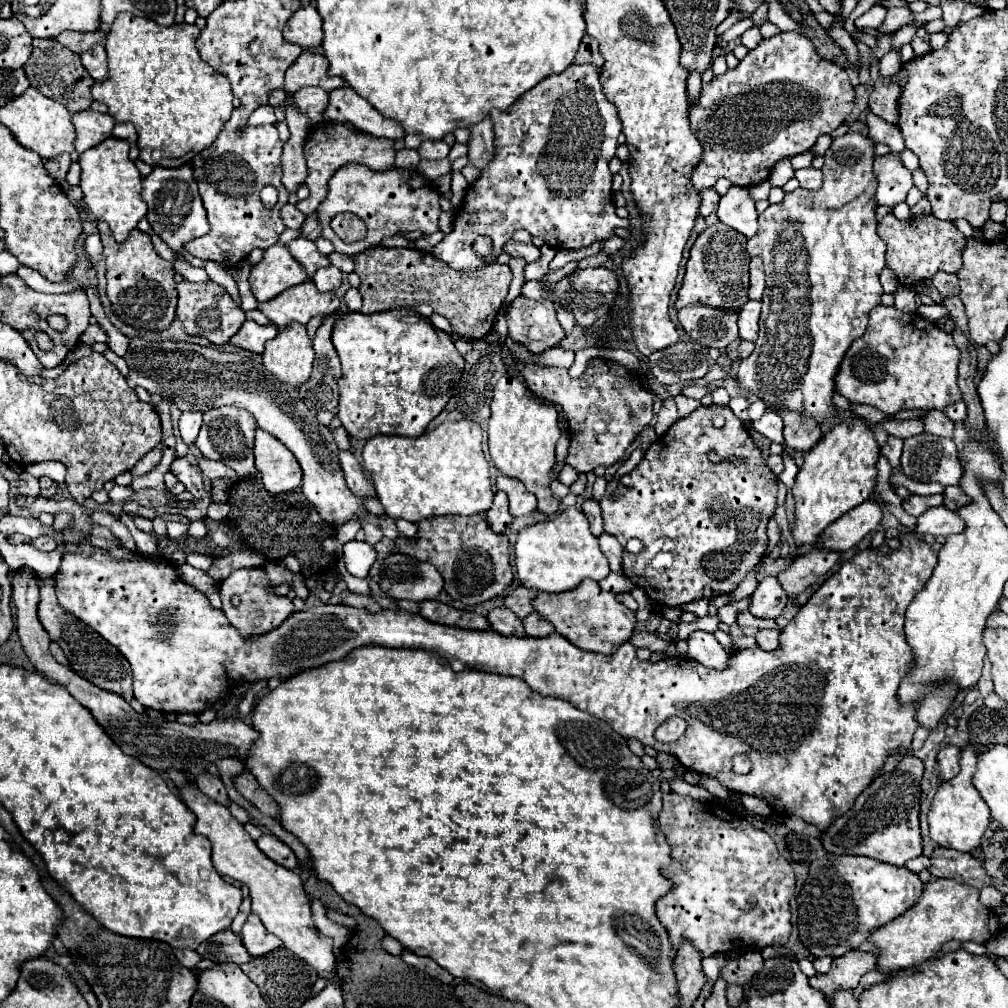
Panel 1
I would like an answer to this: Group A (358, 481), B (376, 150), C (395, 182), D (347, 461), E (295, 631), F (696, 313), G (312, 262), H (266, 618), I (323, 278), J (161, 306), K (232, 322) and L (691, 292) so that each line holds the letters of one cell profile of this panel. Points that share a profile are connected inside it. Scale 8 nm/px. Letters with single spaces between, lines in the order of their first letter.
A D
B
C
E
F
G
H
I
J
K
L

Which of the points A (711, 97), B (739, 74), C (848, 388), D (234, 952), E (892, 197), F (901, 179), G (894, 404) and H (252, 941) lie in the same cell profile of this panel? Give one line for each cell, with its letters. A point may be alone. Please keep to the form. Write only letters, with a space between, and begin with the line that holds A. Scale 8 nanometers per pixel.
A B
C G
D
E F
H

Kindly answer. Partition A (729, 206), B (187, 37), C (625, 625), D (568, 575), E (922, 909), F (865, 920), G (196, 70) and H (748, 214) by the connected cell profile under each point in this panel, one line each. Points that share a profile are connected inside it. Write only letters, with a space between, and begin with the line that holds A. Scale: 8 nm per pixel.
A H
B G
C
D
E
F

